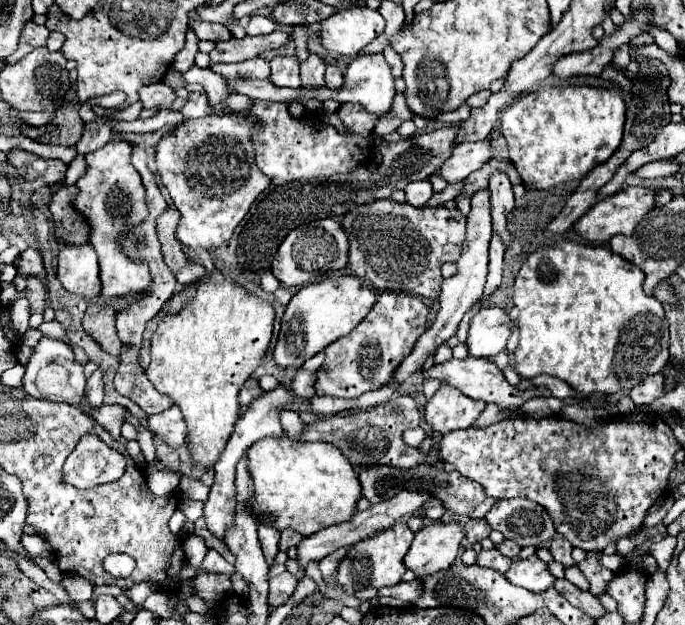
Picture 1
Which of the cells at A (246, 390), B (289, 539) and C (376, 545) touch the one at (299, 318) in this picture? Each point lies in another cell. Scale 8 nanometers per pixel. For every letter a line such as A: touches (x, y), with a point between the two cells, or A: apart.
A: apart
B: apart
C: apart

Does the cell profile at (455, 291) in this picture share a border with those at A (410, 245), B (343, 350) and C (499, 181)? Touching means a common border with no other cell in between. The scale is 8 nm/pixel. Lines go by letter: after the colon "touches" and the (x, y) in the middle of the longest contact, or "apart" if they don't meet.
A: touches (464, 240)
B: touches (409, 353)
C: touches (490, 209)

